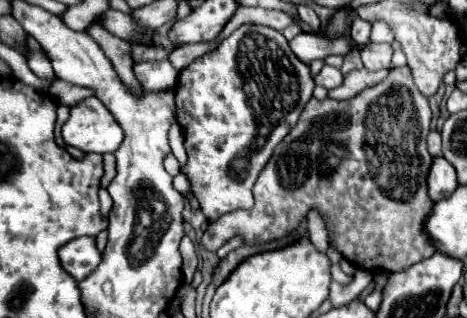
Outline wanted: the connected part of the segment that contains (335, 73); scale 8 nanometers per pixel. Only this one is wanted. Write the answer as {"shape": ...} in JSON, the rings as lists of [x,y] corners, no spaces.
{"shape":[[[324,65],[322,71],[316,75],[314,81],[316,81],[316,85],[322,85],[322,87],[326,87],[326,89],[334,89],[334,87],[340,87],[340,85],[342,85],[344,77],[342,77],[340,69],[330,67],[330,65]]]}

